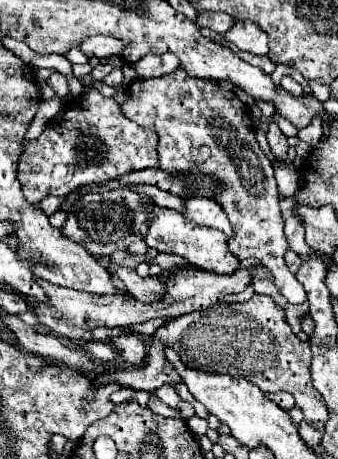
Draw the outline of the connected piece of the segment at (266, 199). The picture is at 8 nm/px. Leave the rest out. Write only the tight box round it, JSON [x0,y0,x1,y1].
[122,67,306,303]

